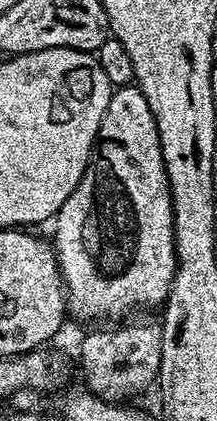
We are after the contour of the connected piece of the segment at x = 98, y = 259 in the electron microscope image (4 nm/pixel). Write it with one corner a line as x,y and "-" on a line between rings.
118,86
111,91
108,110
104,110
98,139
94,141
94,150
90,154
90,165
86,167
86,173
80,178
76,190
72,190
64,206
60,206
53,224
52,243
54,252
58,255
58,269
62,272
62,287
66,289
66,311
71,317
75,316
78,320
102,320
98,322
122,322
135,314
145,313
142,312
145,308
158,310
165,305
178,270
178,259
174,253
174,207
170,197
168,174
164,170
164,158
160,150
160,134
154,128
152,110
148,110
148,98
144,98
138,87

